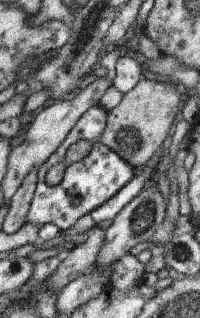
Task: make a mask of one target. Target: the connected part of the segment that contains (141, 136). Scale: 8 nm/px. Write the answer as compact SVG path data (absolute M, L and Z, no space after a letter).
M143 77L131 91L123 94L115 108L107 111L106 128L100 140L135 169L146 166L169 135L181 105L181 91L180 85Z

